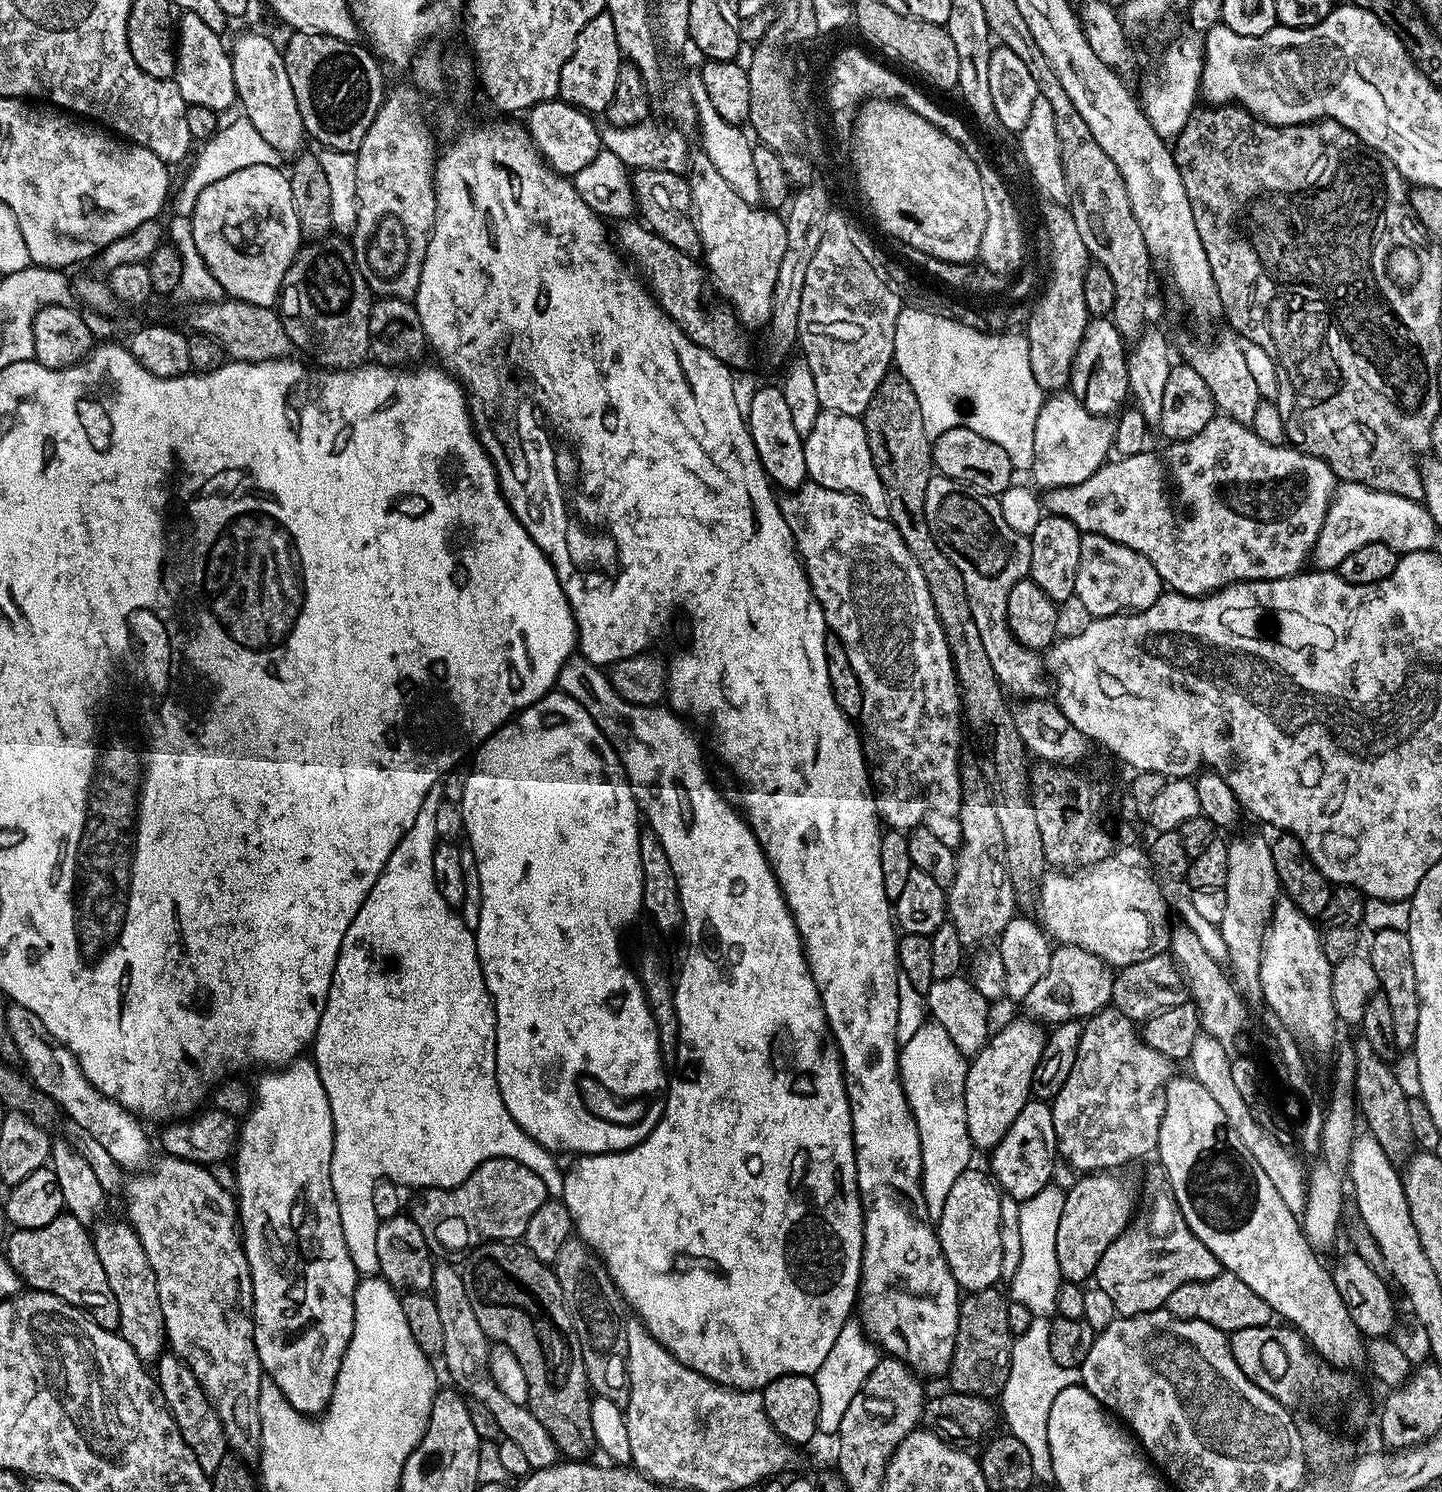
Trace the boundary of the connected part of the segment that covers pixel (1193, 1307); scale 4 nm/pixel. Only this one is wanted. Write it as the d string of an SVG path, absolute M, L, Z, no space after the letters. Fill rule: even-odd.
M1221 1271L1220 1275L1209 1280L1199 1280L1198 1282L1186 1282L1170 1294L1166 1310L1177 1320L1201 1320L1210 1322L1210 1326L1220 1328L1226 1333L1246 1330L1250 1326L1262 1326L1273 1319L1274 1313L1268 1303L1242 1278L1238 1278L1232 1272Z

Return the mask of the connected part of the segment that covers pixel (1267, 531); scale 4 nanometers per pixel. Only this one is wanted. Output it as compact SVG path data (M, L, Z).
M1216 414L1202 430L1194 436L1192 440L1182 440L1171 445L1172 448L1172 476L1176 479L1176 488L1180 491L1180 500L1184 503L1184 508L1188 511L1188 516L1184 516L1180 521L1176 521L1176 516L1172 513L1172 508L1164 504L1164 468L1160 465L1158 457L1152 450L1146 450L1142 454L1133 456L1121 456L1115 462L1105 462L1100 469L1086 482L1078 482L1069 488L1050 488L1043 493L1042 504L1053 516L1061 516L1070 522L1074 522L1076 529L1080 533L1096 532L1099 536L1110 538L1138 554L1142 554L1154 566L1154 570L1160 572L1160 579L1173 592L1181 592L1184 596L1211 596L1214 592L1228 587L1230 584L1246 584L1249 580L1277 580L1287 576L1297 575L1309 563L1312 548L1316 545L1318 534L1322 530L1322 522L1326 518L1326 510L1330 506L1332 496L1336 493L1337 479L1330 470L1330 466L1322 458L1311 456L1308 452L1302 452L1298 448L1285 446L1284 444L1271 444L1258 434L1252 432L1251 427L1240 424L1237 420L1223 414Z

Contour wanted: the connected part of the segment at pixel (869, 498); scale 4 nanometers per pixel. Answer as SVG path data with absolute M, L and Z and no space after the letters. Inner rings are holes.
M821 410L814 422L814 430L810 430L810 434L803 437L803 441L806 470L811 483L826 486L826 490L854 494L868 507L870 514L874 514L874 518L888 519L886 486L882 486L882 478L874 464L861 417Z

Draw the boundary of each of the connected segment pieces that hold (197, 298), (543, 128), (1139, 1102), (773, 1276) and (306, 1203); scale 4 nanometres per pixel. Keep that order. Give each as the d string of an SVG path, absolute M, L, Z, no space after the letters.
M237 118L233 124L225 123L216 135L203 141L201 148L204 149L197 154L196 161L194 161L195 156L191 161L192 169L189 170L188 177L185 178L184 185L180 188L180 193L177 196L175 193L174 196L176 212L180 216L174 217L169 222L168 228L166 224L167 239L175 244L178 254L182 254L182 280L179 295L185 296L186 301L193 304L214 303L216 300L225 299L226 296L218 278L214 278L214 274L210 274L206 262L199 256L198 246L194 246L191 215L198 194L202 194L202 190L206 190L206 186L218 182L218 178L226 178L226 174L235 174L237 170L246 170L246 166L277 166L282 160L280 152L274 150L274 146L270 146L270 142L266 142L266 138L262 138L262 134L258 134L258 130L254 130L250 121L243 118Z
M559 98L536 104L526 113L526 131L533 144L544 158L545 164L554 169L559 176L574 178L582 166L594 162L594 158L602 150L600 142L601 129L591 115L575 108Z
M1101 1010L1084 1024L1082 1042L1078 1042L1078 1058L1074 1058L1074 1070L1070 1070L1070 1078L1066 1078L1066 1086L1058 1090L1056 1099L1051 1101L1052 1117L1054 1118L1054 1138L1056 1139L1056 1155L1064 1160L1072 1168L1077 1168L1080 1174L1095 1174L1101 1170L1120 1170L1123 1164L1131 1160L1140 1160L1147 1152L1156 1152L1158 1142L1158 1130L1162 1126L1162 1114L1164 1113L1164 1088L1168 1081L1173 1079L1174 1061L1171 1058L1155 1052L1150 1045L1141 1039L1141 1033L1134 1027L1133 1021L1128 1020L1122 1013L1115 1010Z
M579 654L573 655L572 659L562 666L558 688L559 691L565 692L570 698L574 698L574 702L578 702L588 711L590 718L594 718L596 725L604 731L605 738L611 742L614 750L620 756L620 761L624 767L623 777L632 788L632 793L637 806L640 807L643 819L650 831L658 838L658 842L662 842L662 850L666 850L666 858L670 858L670 866L674 870L674 878L678 882L678 894L682 898L682 914L684 915L682 932L688 935L688 953L684 956L684 965L680 968L680 976L678 972L674 980L676 1013L678 1014L678 1062L675 1065L676 1076L674 1072L674 1075L668 1081L668 1091L664 1097L664 1112L654 1126L652 1133L641 1144L636 1144L633 1148L627 1148L625 1152L599 1152L597 1156L581 1155L577 1159L580 1161L572 1169L570 1167L567 1169L562 1199L566 1208L570 1210L575 1235L579 1239L585 1240L600 1255L601 1260L604 1261L604 1267L607 1268L612 1281L616 1283L616 1290L624 1297L627 1307L631 1311L632 1308L636 1311L633 1313L648 1327L649 1334L667 1352L674 1354L674 1358L678 1358L678 1362L690 1366L690 1370L710 1378L715 1384L721 1384L727 1388L740 1388L744 1392L762 1390L770 1382L774 1382L783 1376L820 1368L822 1362L826 1362L826 1354L830 1354L830 1346L834 1346L834 1338L838 1338L838 1330L842 1330L842 1326L853 1315L858 1304L860 1267L862 1266L862 1254L864 1253L864 1207L860 1201L858 1178L856 1177L856 1147L852 1137L852 1103L848 1101L848 1095L846 1094L844 1064L840 1060L840 1048L836 1044L836 1039L832 1037L832 1031L818 994L818 986L812 975L808 973L808 959L804 957L804 944L800 941L798 926L794 922L791 910L788 909L788 903L784 901L784 892L780 888L780 883L776 881L776 875L772 873L772 867L768 865L766 854L760 849L758 838L752 833L752 827L748 824L747 819L733 805L726 802L726 798L723 797L720 789L711 779L708 781L708 768L704 765L704 752L700 749L699 738L680 721L683 719L671 710L665 711L664 716L663 707L650 704L632 705L630 702L626 702L626 698L622 698L618 694L618 690L614 690L609 673L601 665L592 664Z
M297 1058L291 1064L265 1071L268 1073L257 1082L256 1088L254 1084L252 1110L243 1117L238 1128L238 1143L234 1153L237 1176L234 1199L238 1205L238 1227L242 1233L244 1253L252 1275L252 1320L255 1322L252 1337L256 1343L263 1375L276 1383L282 1390L286 1402L290 1402L294 1410L305 1414L320 1414L328 1407L334 1394L338 1370L342 1366L342 1358L346 1354L354 1330L354 1294L358 1273L346 1246L346 1234L342 1234L342 1218L338 1214L338 1202L334 1198L334 1186L330 1178L330 1162L334 1154L334 1122L330 1114L330 1102L326 1098L326 1090L322 1086L315 1059L304 1059Z

